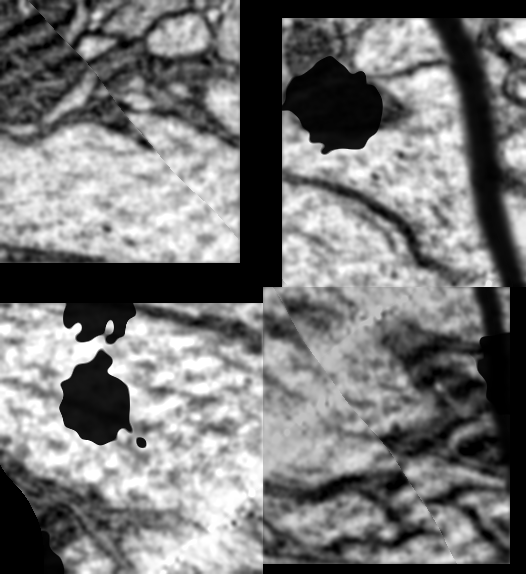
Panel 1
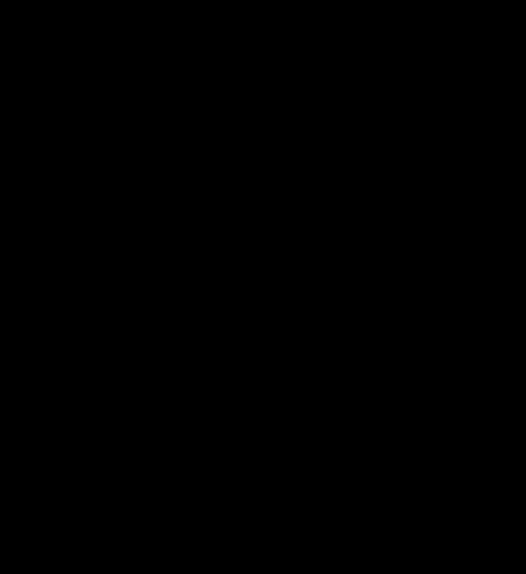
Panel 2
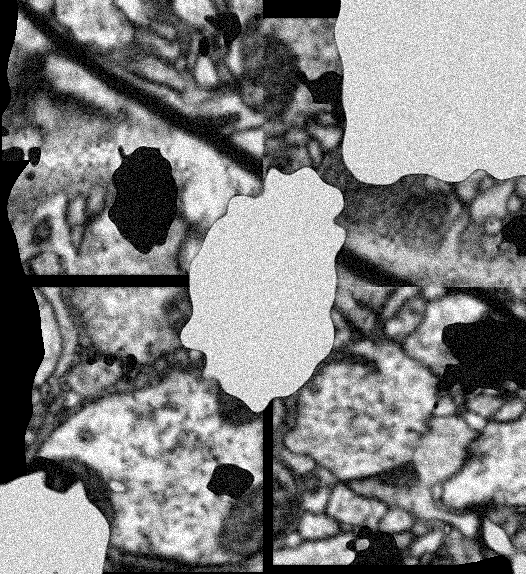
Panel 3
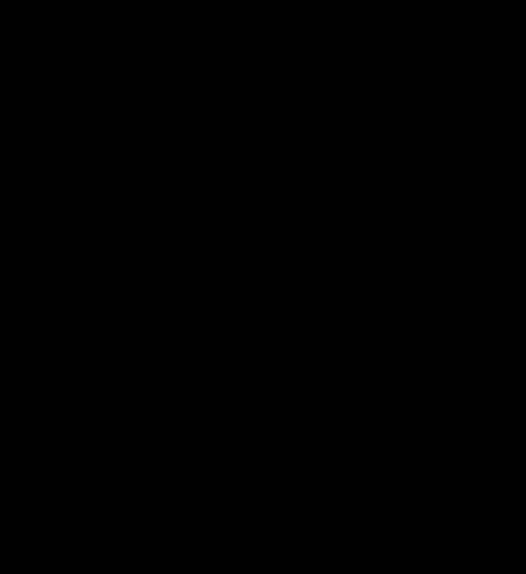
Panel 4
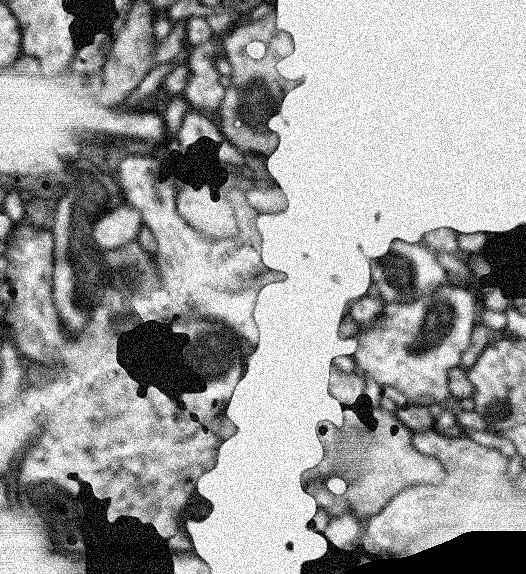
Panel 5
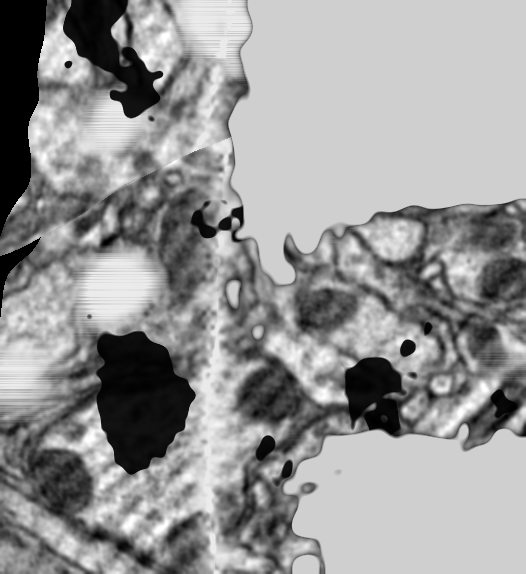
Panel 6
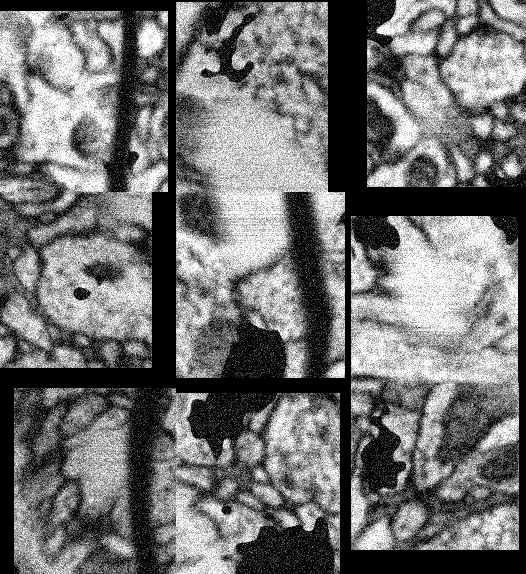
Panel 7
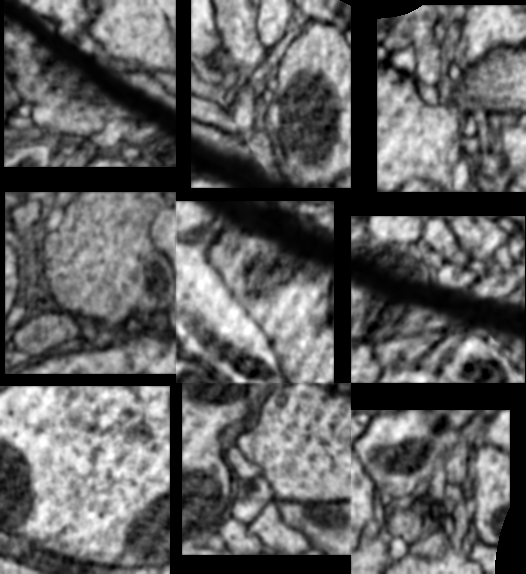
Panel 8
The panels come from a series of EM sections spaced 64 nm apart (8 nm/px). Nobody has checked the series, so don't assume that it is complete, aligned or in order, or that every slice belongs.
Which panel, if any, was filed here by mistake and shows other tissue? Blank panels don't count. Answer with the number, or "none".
1

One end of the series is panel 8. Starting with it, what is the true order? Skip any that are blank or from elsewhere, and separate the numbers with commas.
8, 3, 6, 5, 7

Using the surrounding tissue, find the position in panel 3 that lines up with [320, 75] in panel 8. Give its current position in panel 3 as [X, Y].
[271, 31]

